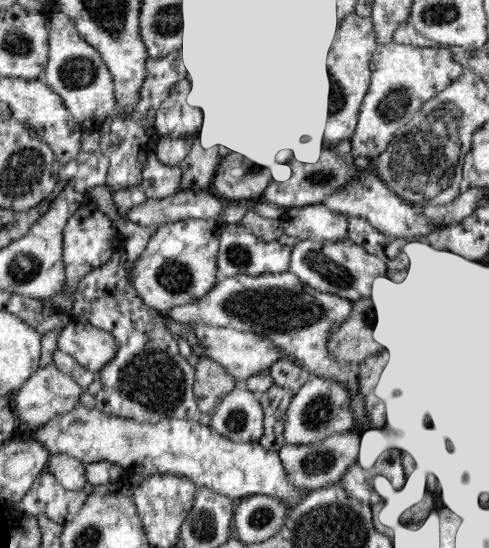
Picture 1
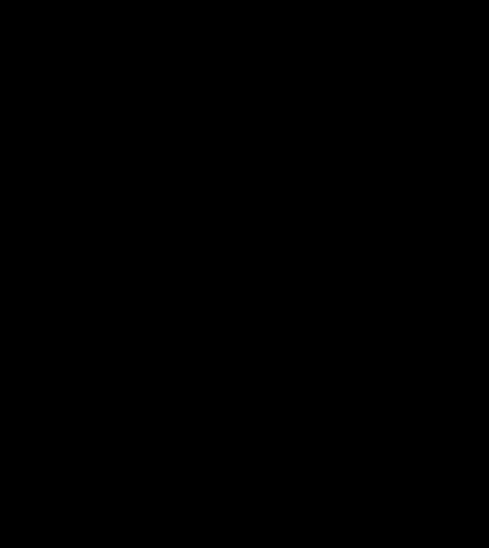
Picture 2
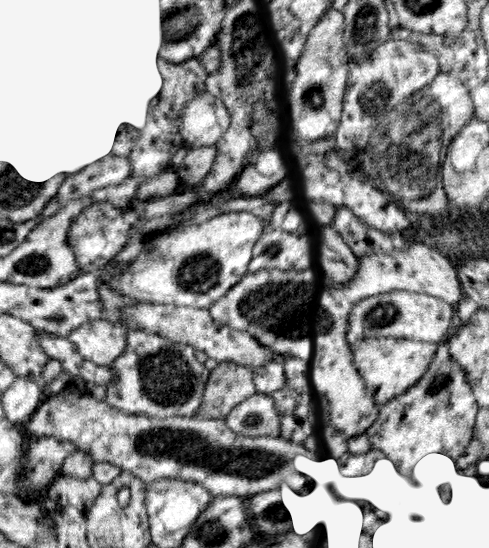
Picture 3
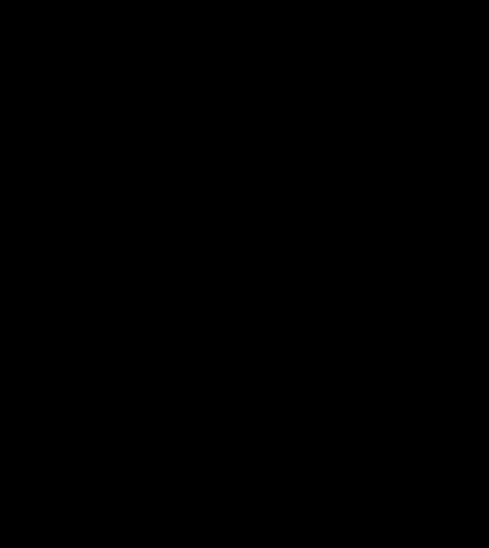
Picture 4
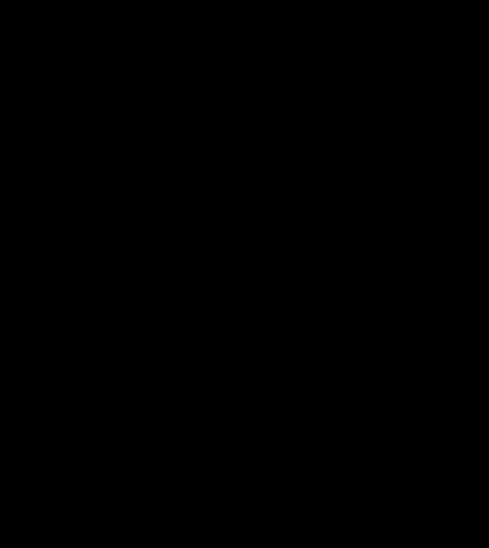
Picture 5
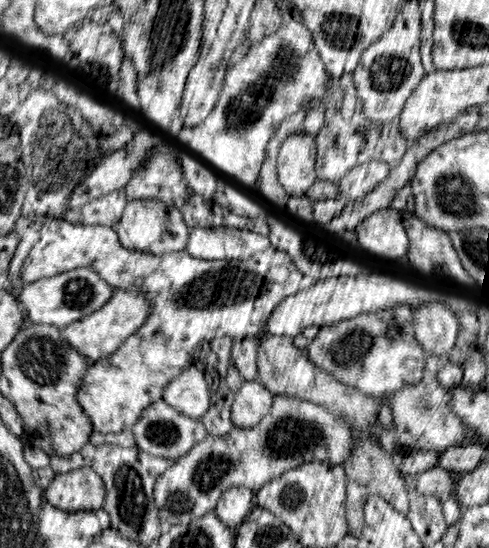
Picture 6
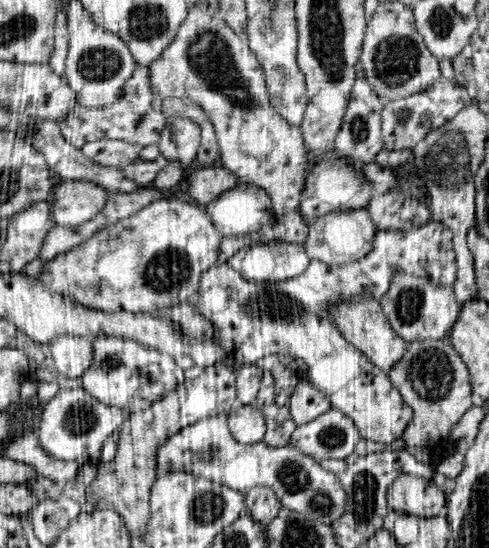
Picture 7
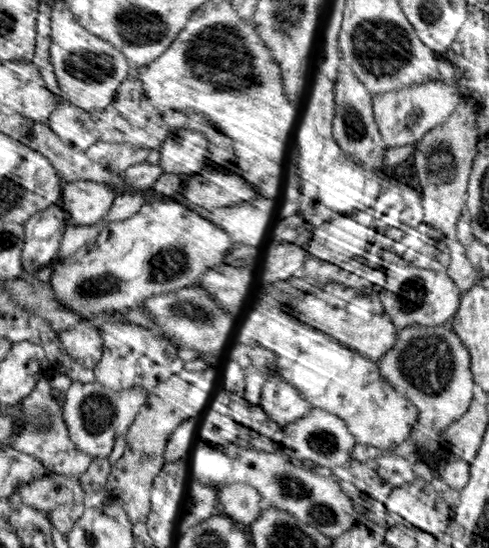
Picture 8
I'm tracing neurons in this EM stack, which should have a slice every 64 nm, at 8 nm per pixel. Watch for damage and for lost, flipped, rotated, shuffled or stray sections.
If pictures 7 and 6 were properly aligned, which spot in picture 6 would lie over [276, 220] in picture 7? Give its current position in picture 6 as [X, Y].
[213, 204]

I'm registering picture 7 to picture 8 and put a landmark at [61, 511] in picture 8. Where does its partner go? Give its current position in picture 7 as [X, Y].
[39, 518]

